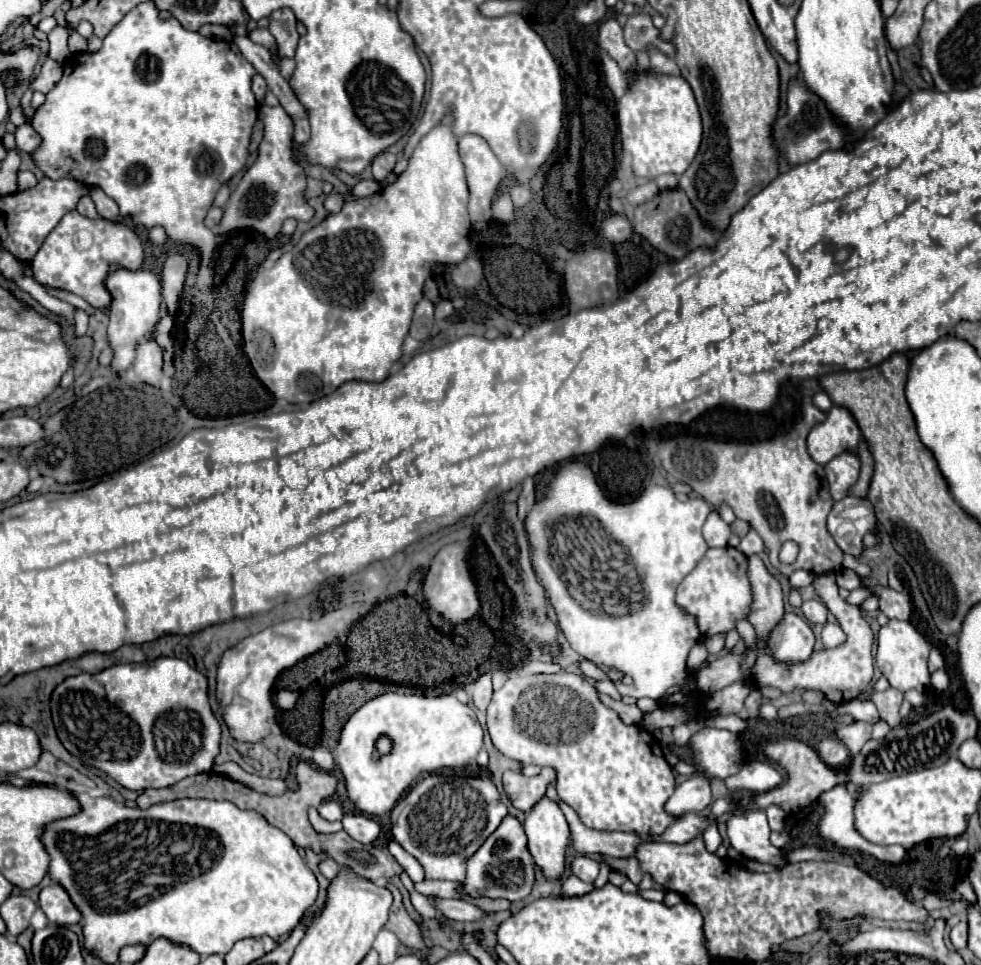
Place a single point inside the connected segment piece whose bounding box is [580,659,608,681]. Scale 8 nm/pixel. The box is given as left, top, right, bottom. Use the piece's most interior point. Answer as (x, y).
(588, 668)

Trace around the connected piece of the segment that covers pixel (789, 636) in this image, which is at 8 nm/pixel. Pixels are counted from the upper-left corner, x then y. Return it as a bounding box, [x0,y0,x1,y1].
[768,613,814,663]

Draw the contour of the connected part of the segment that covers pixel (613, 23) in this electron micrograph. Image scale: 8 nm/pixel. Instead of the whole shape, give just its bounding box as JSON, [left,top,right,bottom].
[598,19,636,71]

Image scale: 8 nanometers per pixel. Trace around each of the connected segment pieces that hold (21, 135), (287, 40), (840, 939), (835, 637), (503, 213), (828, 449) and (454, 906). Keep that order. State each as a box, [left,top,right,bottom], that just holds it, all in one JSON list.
[[16,125,42,153],[270,9,298,57],[818,911,866,945],[822,623,846,649],[492,193,514,223],[808,407,860,465],[432,899,488,921]]

